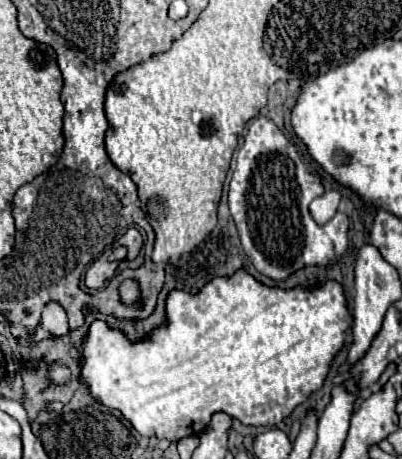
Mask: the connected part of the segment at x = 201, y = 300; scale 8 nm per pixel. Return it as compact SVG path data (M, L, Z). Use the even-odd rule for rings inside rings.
M245 269L235 271L229 277L215 277L211 279L199 293L189 293L181 289L171 289L165 297L165 313L167 313L167 323L155 327L149 337L141 341L131 341L125 337L123 331L109 327L105 321L95 319L85 335L85 341L79 343L79 361L81 361L81 383L87 385L89 395L97 399L105 407L113 407L121 411L121 415L135 427L135 431L143 437L157 437L157 439L167 439L171 443L177 443L183 437L189 435L201 435L207 431L207 423L211 417L219 411L227 413L229 417L241 421L241 425L255 425L255 427L273 427L275 423L281 423L287 419L295 407L305 403L309 395L319 391L331 371L333 359L337 353L343 349L343 345L349 341L349 331L353 327L353 309L349 305L349 299L345 295L345 289L337 281L321 281L321 283L307 283L307 285L297 285L291 289L281 289L281 287L267 287L261 281L255 281L251 273Z

